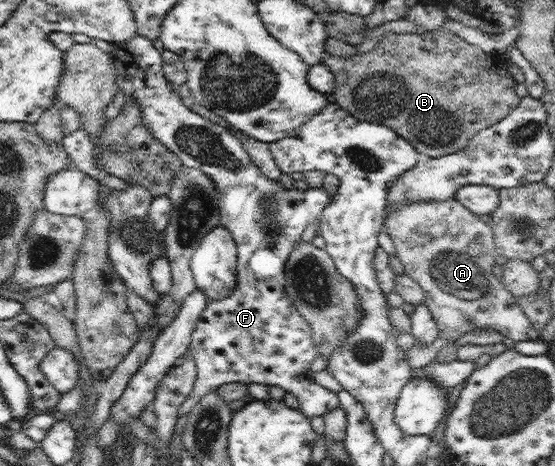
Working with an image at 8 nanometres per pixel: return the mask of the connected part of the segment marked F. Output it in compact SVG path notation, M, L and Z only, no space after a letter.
M137 35L123 43L111 43L110 57L117 71L117 92L125 94L125 101L133 98L139 102L142 109L141 116L144 117L144 123L153 136L173 151L184 167L201 169L205 175L211 177L211 181L219 189L217 205L221 213L221 226L231 232L237 245L235 288L231 290L227 298L207 302L193 329L188 350L195 361L197 379L193 391L182 403L179 415L188 414L205 393L211 393L218 387L231 382L278 385L297 397L300 410L308 418L323 416L328 411L337 409L340 407L337 393L317 384L311 377L309 367L318 355L317 346L311 334L311 326L303 319L299 310L295 308L293 300L285 292L287 259L293 247L297 245L297 241L301 239L301 233L307 229L307 225L322 215L325 206L331 202L332 198L325 193L323 187L303 191L297 188L288 189L279 180L265 176L248 156L241 140L229 133L225 127L215 125L213 121L204 119L188 107L187 101L179 96L177 88L163 74L161 52L155 49L152 41L147 37Z

